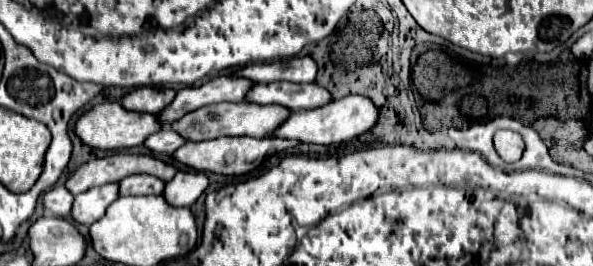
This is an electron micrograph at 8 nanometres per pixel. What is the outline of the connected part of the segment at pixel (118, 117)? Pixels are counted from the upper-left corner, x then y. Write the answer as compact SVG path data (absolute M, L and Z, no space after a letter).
M103 102L99 106L93 106L87 110L75 124L75 134L89 146L101 148L101 150L113 150L113 148L131 148L141 146L147 136L161 130L161 120L157 114L147 112L131 112L125 110L117 102Z

